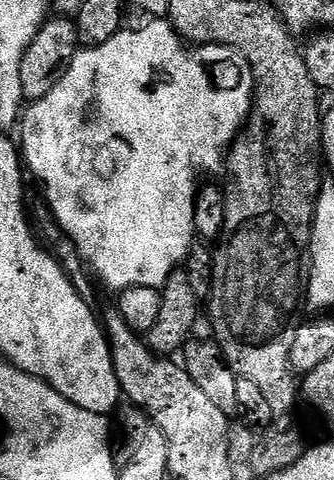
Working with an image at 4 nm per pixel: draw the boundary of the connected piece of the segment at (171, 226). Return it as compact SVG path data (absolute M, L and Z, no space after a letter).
M151 19L144 23L147 24L145 24L144 27L137 28L136 31L120 29L116 35L109 37L109 41L105 41L105 45L80 49L73 57L73 61L69 65L65 77L61 77L61 81L57 81L57 86L54 87L50 93L45 93L43 99L34 100L34 102L28 106L31 108L23 115L23 143L21 139L21 155L25 160L26 170L29 172L30 178L32 175L32 177L43 186L43 188L41 188L41 194L46 202L47 210L51 212L51 217L59 224L59 228L75 243L75 248L79 250L79 258L90 268L94 278L98 280L98 282L100 279L112 293L118 293L130 287L157 287L162 289L170 275L184 262L184 259L189 253L190 243L197 237L195 234L195 226L193 225L193 209L195 208L195 192L197 190L197 182L195 183L195 159L200 159L203 163L212 163L213 166L219 168L224 166L225 152L230 148L231 144L234 143L235 136L242 131L244 123L247 122L247 117L251 113L251 100L255 94L255 78L253 77L251 67L247 63L246 57L241 53L237 53L231 47L222 47L216 43L188 45L184 40L179 38L175 28L171 26L167 19Z

